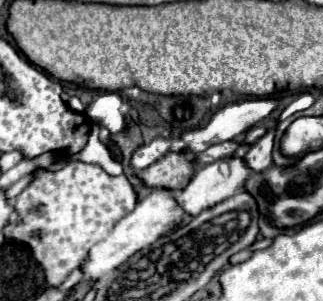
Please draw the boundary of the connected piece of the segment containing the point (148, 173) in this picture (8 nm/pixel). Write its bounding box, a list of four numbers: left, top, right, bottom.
[138,151,196,191]

